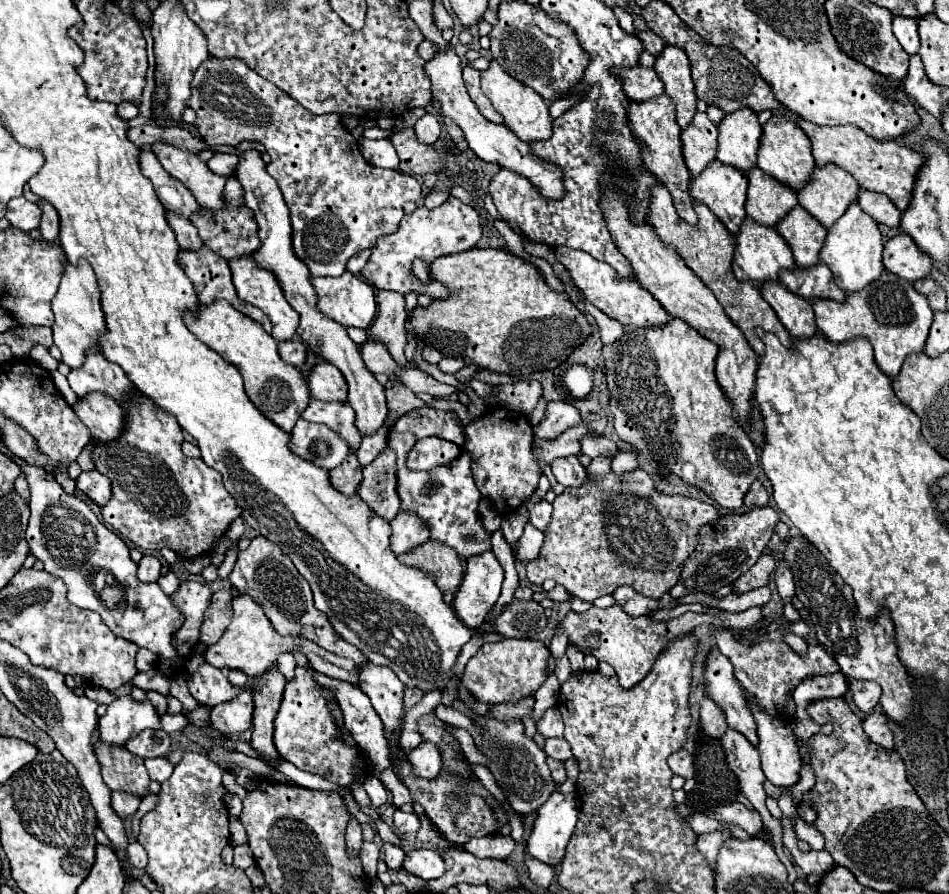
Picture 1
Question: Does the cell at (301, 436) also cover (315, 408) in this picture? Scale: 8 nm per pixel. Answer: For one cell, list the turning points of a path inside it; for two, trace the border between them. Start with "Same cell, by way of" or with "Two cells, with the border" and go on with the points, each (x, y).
Two cells, with the border (301, 417), (307, 420), (307, 422), (324, 424), (331, 428), (333, 432), (339, 433), (339, 436), (349, 445), (350, 453)

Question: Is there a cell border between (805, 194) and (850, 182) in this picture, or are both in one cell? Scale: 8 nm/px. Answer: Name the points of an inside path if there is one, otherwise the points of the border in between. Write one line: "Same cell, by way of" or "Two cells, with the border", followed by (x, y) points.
Same cell, by way of (827, 186)

